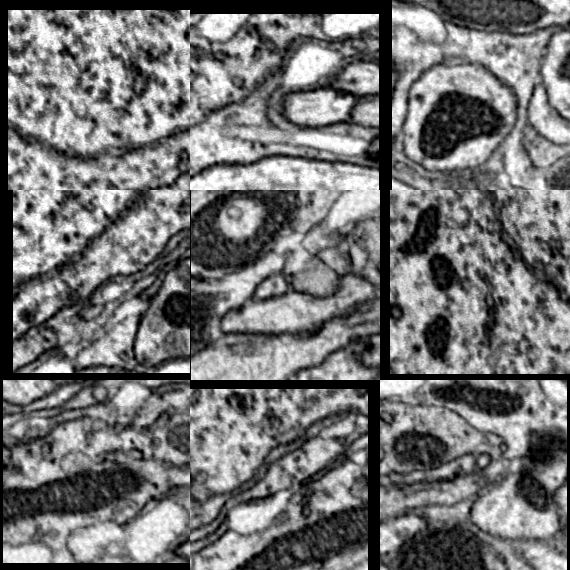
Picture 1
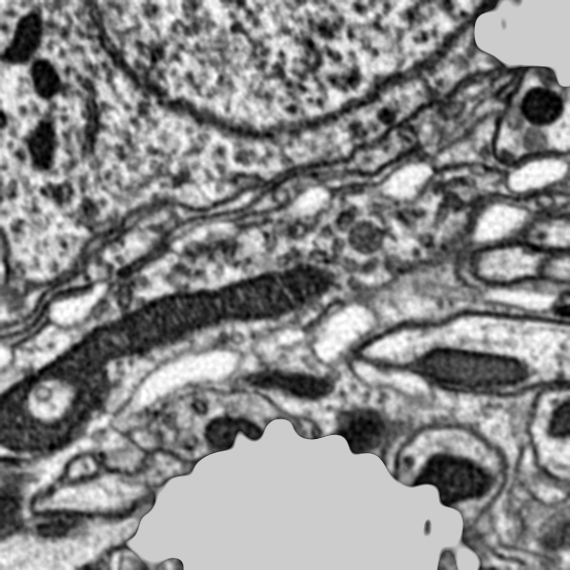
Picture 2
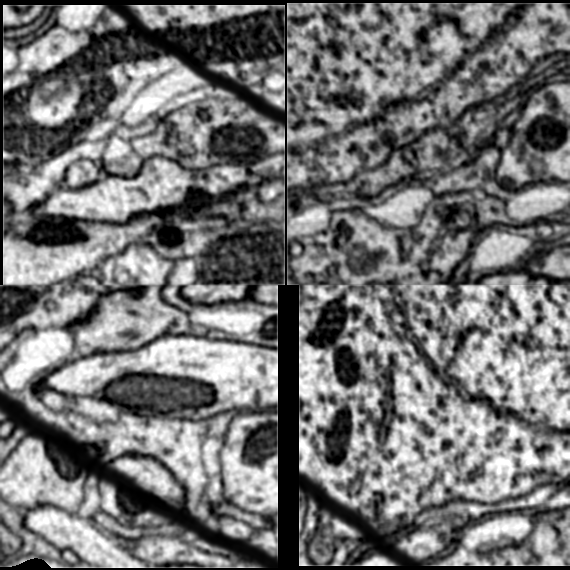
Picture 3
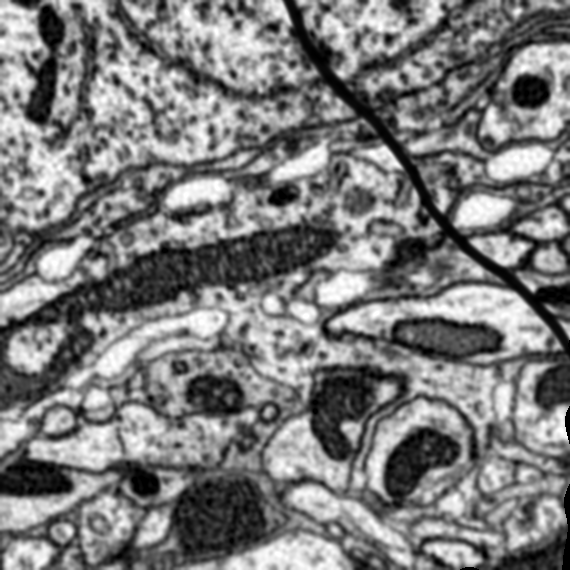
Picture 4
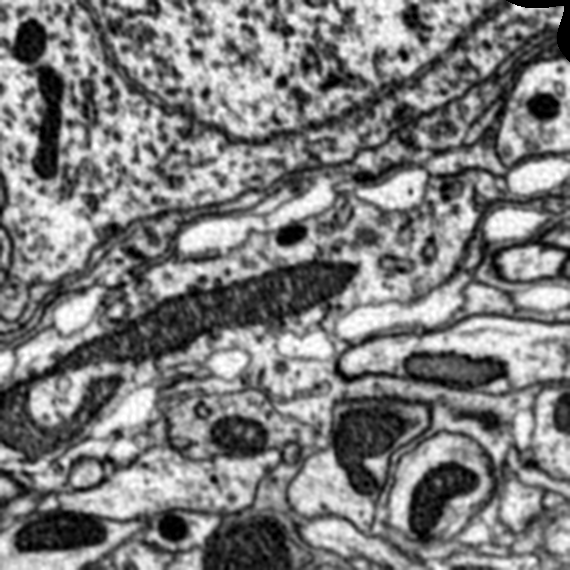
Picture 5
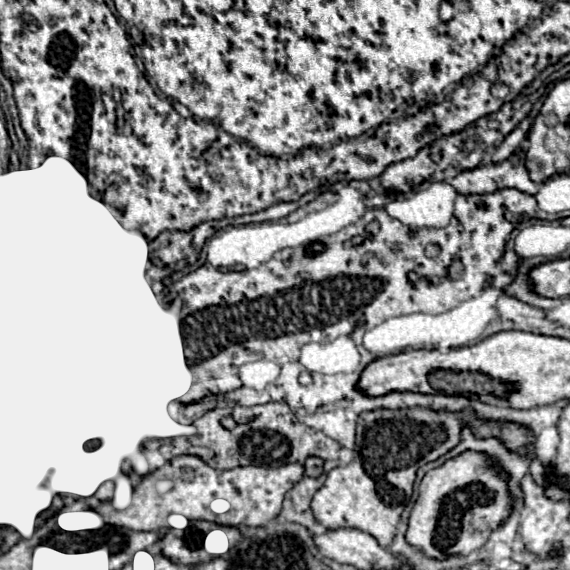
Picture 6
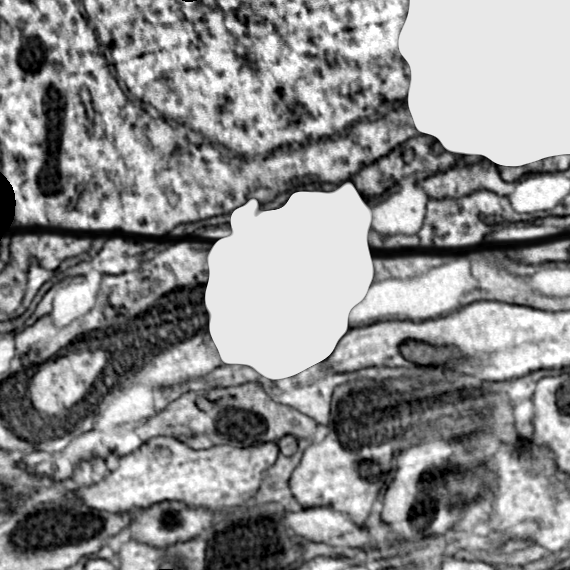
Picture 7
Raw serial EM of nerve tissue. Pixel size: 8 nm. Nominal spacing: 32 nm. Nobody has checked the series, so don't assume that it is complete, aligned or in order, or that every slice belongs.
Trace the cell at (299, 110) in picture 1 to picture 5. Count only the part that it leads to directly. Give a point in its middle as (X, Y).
(529, 262)

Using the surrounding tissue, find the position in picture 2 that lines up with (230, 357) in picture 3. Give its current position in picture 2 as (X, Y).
(532, 334)

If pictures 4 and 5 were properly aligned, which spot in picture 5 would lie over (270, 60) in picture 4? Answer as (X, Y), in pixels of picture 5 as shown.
(267, 104)

